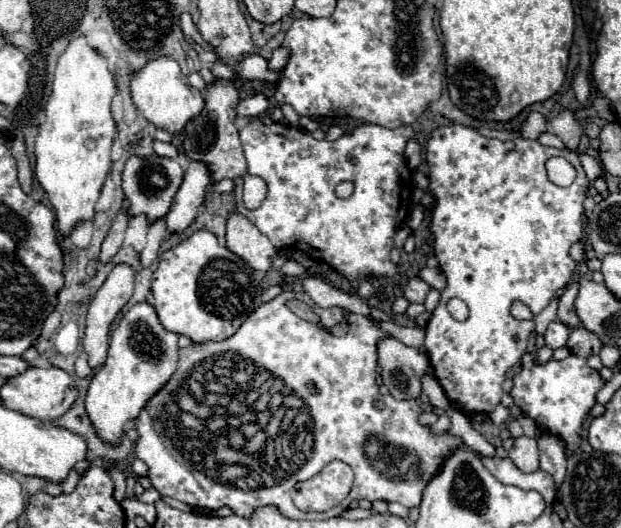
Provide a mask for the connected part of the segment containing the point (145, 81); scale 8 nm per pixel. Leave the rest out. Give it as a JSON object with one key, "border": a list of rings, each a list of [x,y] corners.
{"border":[[[169,55],[151,59],[141,69],[133,71],[131,81],[129,81],[129,91],[131,91],[131,99],[133,99],[133,105],[137,107],[137,111],[141,111],[143,117],[147,121],[151,121],[155,127],[165,129],[169,133],[181,133],[185,123],[191,117],[199,115],[205,105],[201,91],[187,85],[185,77],[181,75],[179,63]]]}

